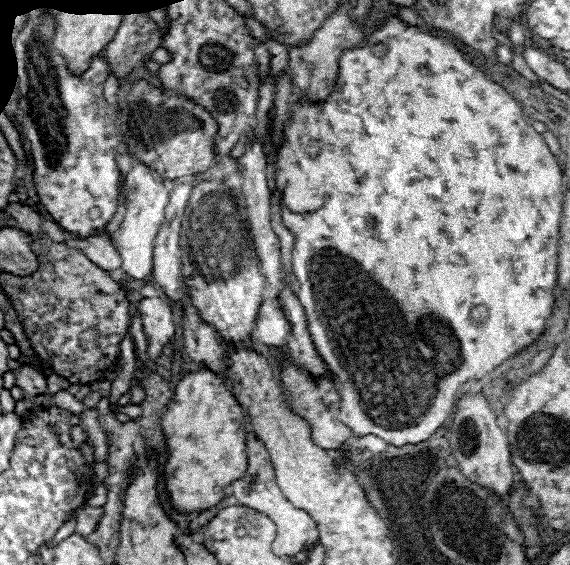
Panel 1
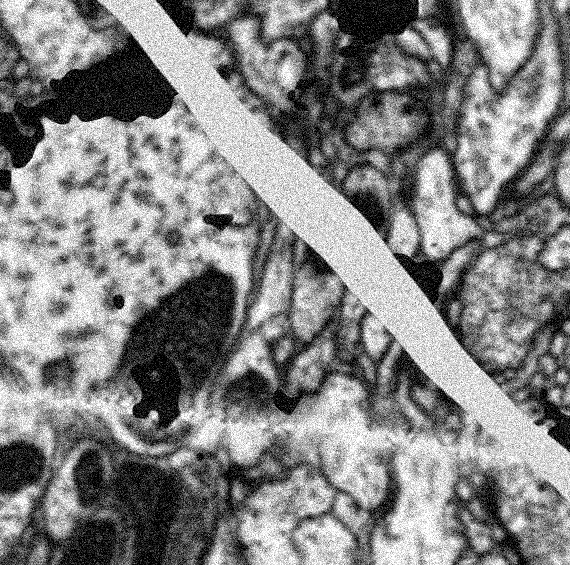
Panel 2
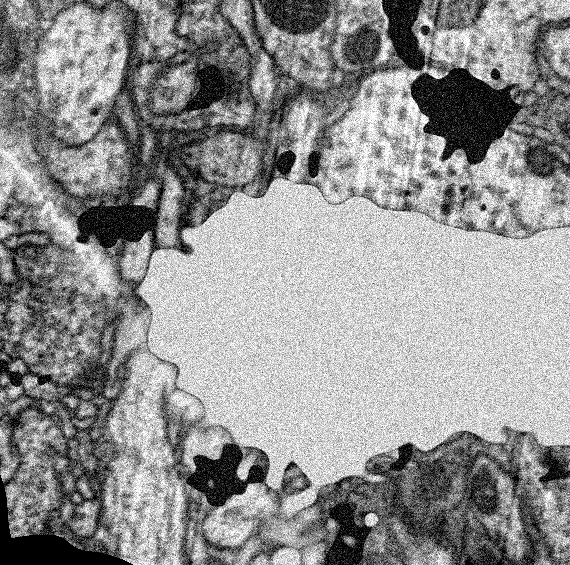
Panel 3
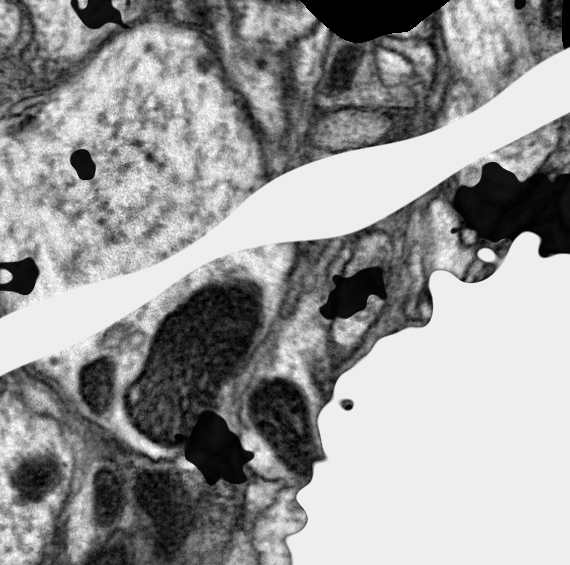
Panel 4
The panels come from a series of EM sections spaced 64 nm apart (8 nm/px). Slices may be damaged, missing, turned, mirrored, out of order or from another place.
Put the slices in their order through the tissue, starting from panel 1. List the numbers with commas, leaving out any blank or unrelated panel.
1, 2, 4, 3

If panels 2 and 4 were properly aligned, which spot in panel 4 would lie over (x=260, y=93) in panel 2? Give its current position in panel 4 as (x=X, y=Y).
(x=240, y=89)

